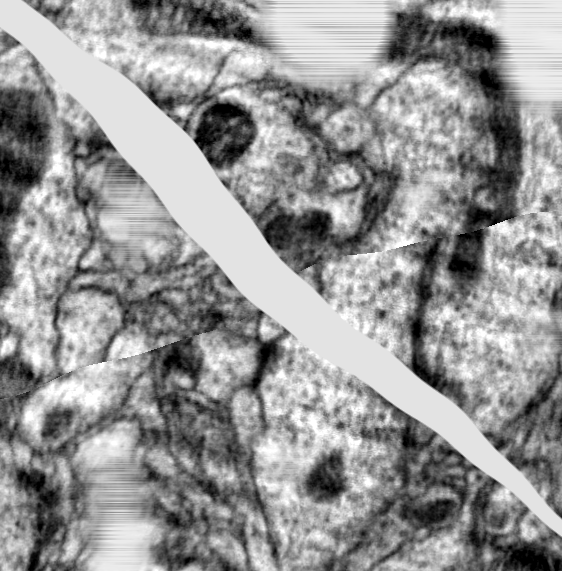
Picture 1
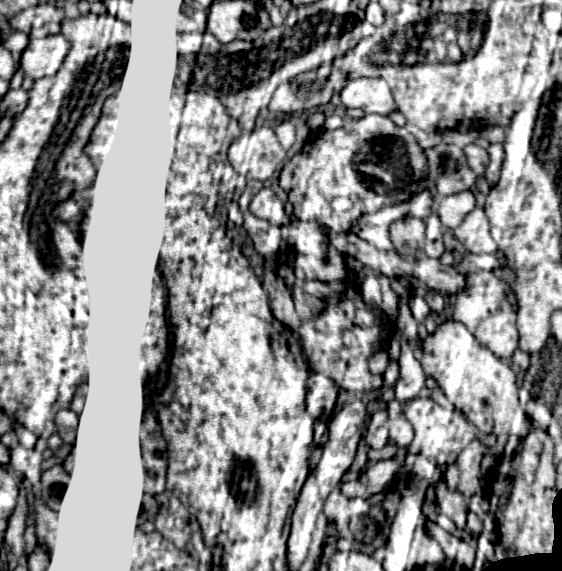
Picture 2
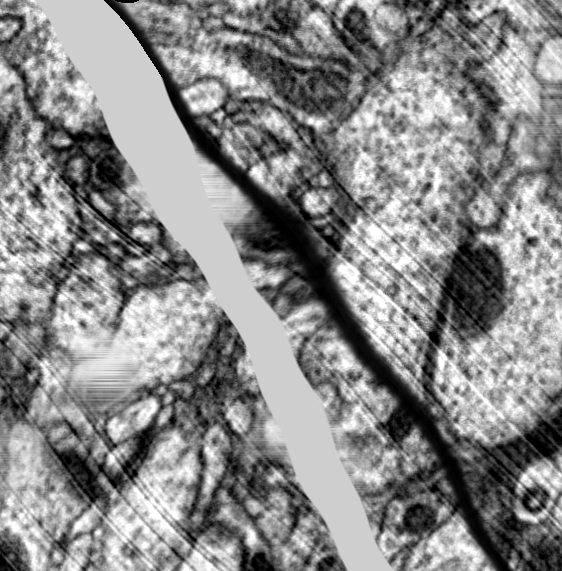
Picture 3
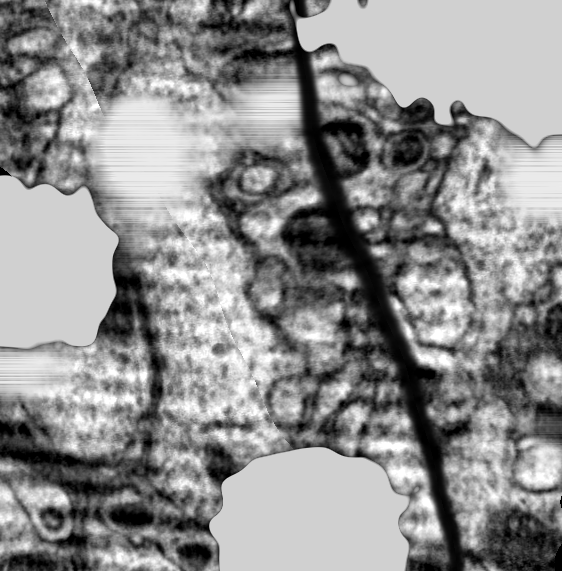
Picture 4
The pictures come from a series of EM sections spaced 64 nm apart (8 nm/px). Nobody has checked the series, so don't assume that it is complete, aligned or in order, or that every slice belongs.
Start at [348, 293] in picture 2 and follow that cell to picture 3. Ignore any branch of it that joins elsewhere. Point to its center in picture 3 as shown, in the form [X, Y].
[295, 327]

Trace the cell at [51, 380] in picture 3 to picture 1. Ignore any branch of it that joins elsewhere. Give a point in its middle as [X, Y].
[14, 233]

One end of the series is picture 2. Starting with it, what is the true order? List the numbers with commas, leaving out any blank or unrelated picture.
2, 1, 4, 3

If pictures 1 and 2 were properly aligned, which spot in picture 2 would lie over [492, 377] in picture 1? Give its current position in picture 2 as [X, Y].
[43, 383]

